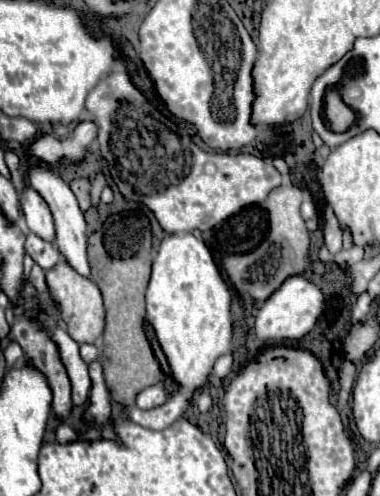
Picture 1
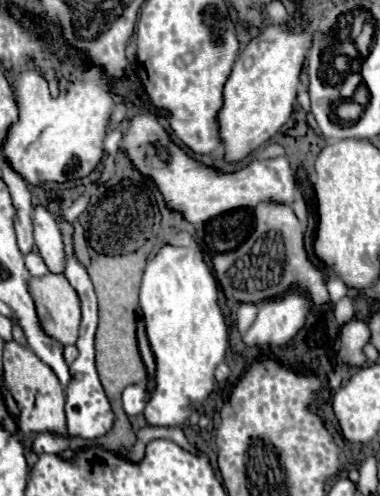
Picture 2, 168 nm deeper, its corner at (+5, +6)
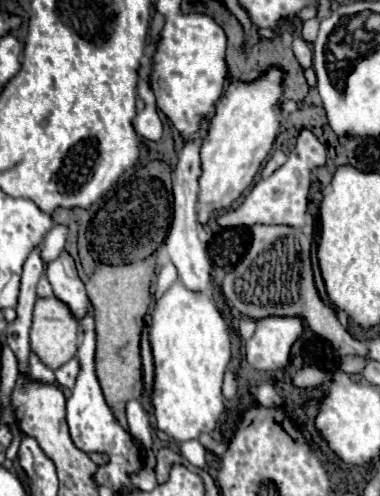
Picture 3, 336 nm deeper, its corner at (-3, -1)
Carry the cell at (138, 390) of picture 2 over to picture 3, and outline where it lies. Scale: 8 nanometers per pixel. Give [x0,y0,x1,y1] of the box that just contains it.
[126,400,152,450]

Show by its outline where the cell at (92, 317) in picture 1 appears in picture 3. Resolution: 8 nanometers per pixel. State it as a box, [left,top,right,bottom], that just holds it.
[30,296,80,370]

